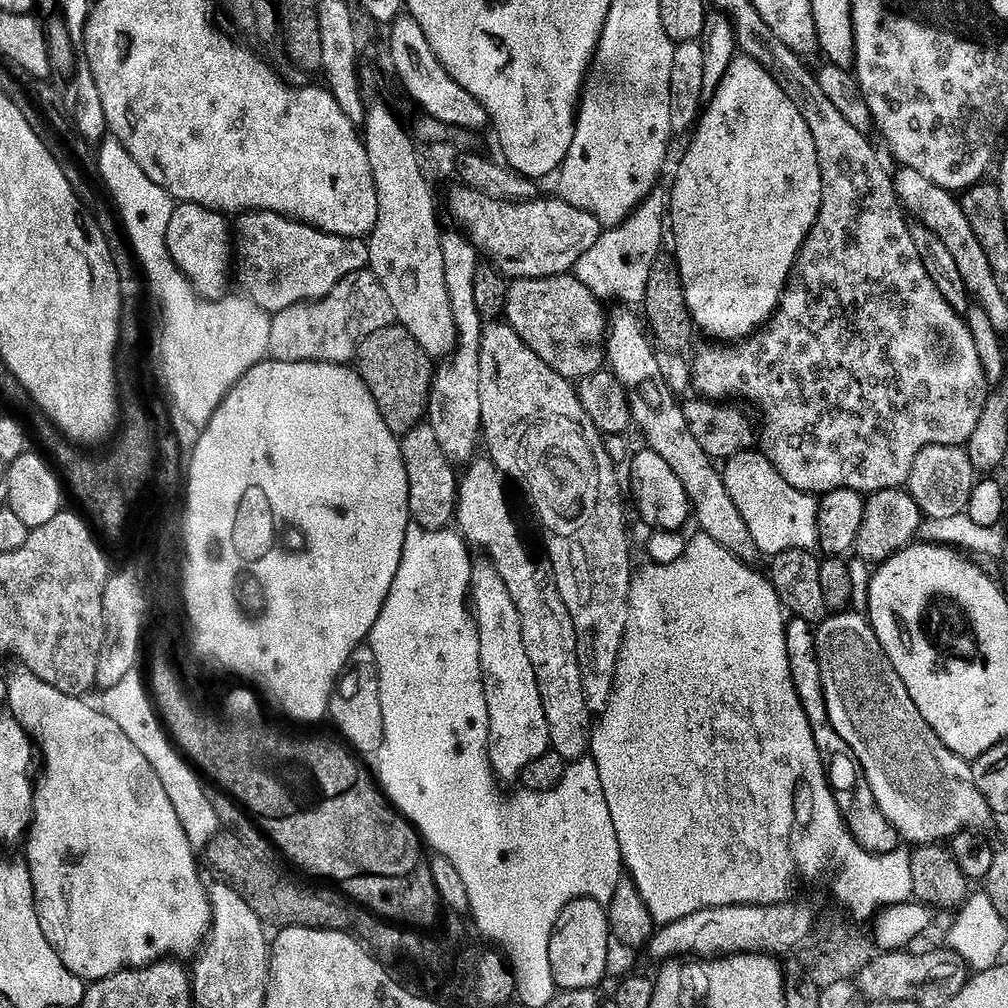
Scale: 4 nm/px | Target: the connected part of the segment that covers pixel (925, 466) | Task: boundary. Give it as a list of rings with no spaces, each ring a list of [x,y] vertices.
[[[931,444],[918,454],[907,487],[929,521],[955,521],[967,513],[971,494],[977,483],[978,473],[972,464],[967,447],[958,444]]]

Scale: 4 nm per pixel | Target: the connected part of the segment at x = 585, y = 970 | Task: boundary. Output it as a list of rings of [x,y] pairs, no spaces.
[[[591,898],[570,900],[562,910],[550,942],[550,966],[561,989],[591,988],[608,972],[610,925],[605,905]]]

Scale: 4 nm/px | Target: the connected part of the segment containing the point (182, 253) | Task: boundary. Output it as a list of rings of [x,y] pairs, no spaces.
[[[177,203],[172,209],[168,249],[184,277],[205,300],[222,300],[229,295],[228,275],[234,272],[234,232],[229,217],[200,204]]]

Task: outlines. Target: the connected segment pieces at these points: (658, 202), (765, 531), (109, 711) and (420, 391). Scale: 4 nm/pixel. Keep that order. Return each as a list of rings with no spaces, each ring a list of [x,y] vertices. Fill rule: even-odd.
[[[693,131],[672,132],[667,146],[666,162],[660,171],[661,177],[651,194],[637,206],[628,219],[603,231],[598,242],[586,254],[582,254],[582,258],[576,263],[574,275],[587,289],[602,294],[610,291],[613,286],[618,290],[628,292],[647,289],[652,273],[658,264],[656,260],[662,248],[664,228],[666,232],[666,222],[665,219],[663,222],[662,216],[665,217],[669,213],[673,188],[677,185],[678,175],[691,150],[694,137]]]
[[[752,450],[737,451],[727,461],[728,469],[725,467],[722,475],[734,506],[738,506],[746,522],[751,543],[756,543],[768,558],[791,548],[815,549],[815,544],[822,540],[820,504],[812,497],[815,495],[797,486],[791,479],[788,481],[772,465],[770,457],[763,456],[760,452],[748,451]]]
[[[129,670],[107,685],[108,693],[104,696],[102,710],[114,722],[118,722],[118,726],[122,726],[124,736],[130,738],[130,742],[134,742],[134,746],[138,746],[142,754],[146,754],[146,762],[150,762],[158,778],[162,778],[162,786],[166,786],[166,794],[170,794],[170,802],[174,802],[178,822],[182,822],[182,830],[186,830],[186,838],[192,843],[193,849],[207,849],[213,838],[222,831],[220,812],[212,805],[212,800],[204,789],[205,781],[198,775],[197,769],[172,743],[160,722],[160,714],[152,702],[152,694],[145,677],[140,677],[138,673],[139,671]]]
[[[403,326],[378,330],[356,349],[355,371],[364,379],[374,402],[378,402],[386,426],[394,433],[409,432],[425,419],[434,375],[434,363],[428,354],[429,349],[417,342]]]

